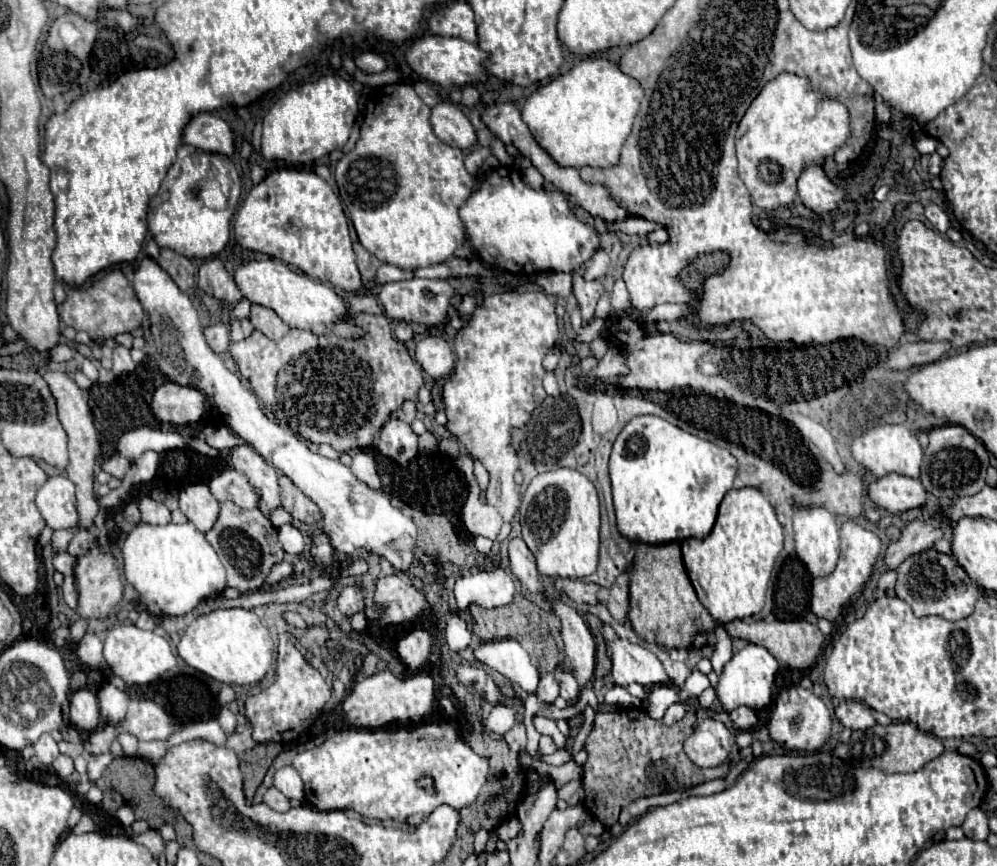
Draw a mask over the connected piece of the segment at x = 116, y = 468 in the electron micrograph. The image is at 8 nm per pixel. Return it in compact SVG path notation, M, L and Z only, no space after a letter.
M114 455L114 461L102 463L102 469L108 471L110 475L114 475L114 477L124 477L124 473L128 471L128 467L130 467L130 461L126 461L120 455Z

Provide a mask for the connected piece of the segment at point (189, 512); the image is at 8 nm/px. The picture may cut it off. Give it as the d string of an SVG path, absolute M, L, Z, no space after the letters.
M192 483L180 491L180 509L198 531L206 533L218 519L220 503L206 483Z

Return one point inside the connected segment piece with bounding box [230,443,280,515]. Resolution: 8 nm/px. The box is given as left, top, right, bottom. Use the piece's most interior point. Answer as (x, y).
(264, 477)

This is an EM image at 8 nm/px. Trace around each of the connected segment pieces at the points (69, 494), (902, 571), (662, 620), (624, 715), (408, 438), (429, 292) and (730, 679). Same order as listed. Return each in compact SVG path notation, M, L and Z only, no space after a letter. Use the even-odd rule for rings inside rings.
M64 475L48 477L46 485L38 491L36 505L46 525L52 529L76 529L80 523L74 483Z
M936 549L910 555L904 563L898 565L896 573L896 595L912 607L916 617L938 615L948 621L960 621L974 611L974 603L980 595L980 589L966 575L966 571L952 557L938 553Z
M634 543L634 549L636 557L632 565L628 619L640 639L666 649L686 649L692 645L698 631L714 631L718 625L722 625L698 601L696 591L684 569L678 543Z
M642 707L596 713L594 727L584 743L584 749L588 753L582 775L582 785L586 791L584 809L594 815L604 825L604 829L608 829L618 821L622 807L638 797L680 791L718 777L726 777L726 773L730 771L728 761L714 769L702 769L686 757L682 749L684 729L694 729L694 725L694 711L686 711L684 719L680 719L672 727L666 727L660 721L652 719Z
M390 419L382 427L378 451L386 457L392 457L400 465L406 465L418 453L418 435L410 429L408 423Z
M406 279L406 281L394 281L394 283L384 283L378 293L378 301L384 305L386 317L398 319L398 321L408 321L408 323L418 323L418 325L436 325L446 319L450 299L454 295L454 289L446 279Z
M748 643L742 651L738 651L722 669L716 685L716 697L722 703L722 709L730 713L732 709L746 705L750 709L762 709L772 699L772 683L778 671L778 661L768 653L768 649Z

